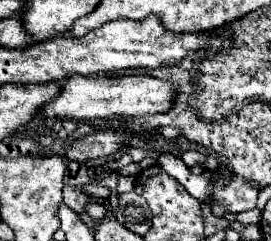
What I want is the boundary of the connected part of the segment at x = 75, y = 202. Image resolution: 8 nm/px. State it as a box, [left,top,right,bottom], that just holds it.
[64,186,88,212]

